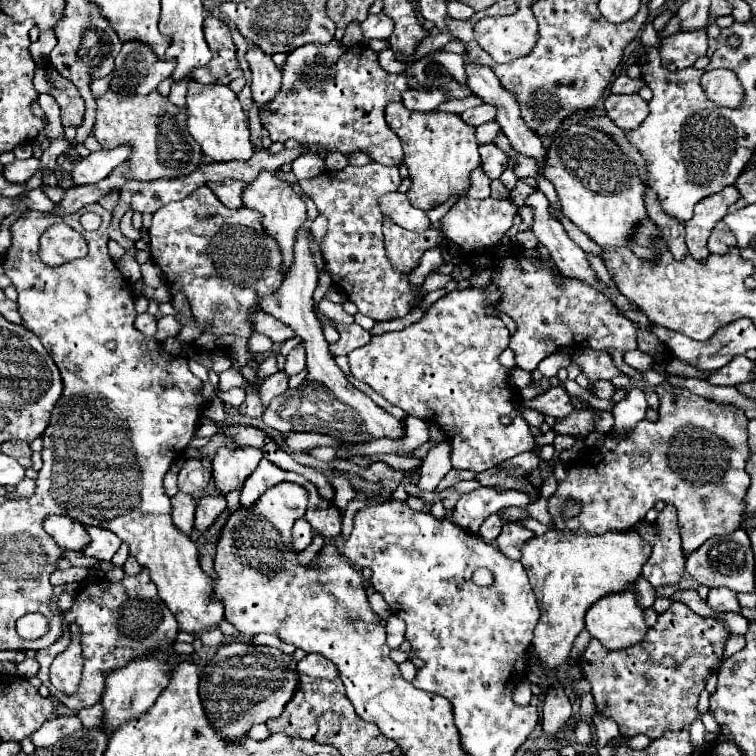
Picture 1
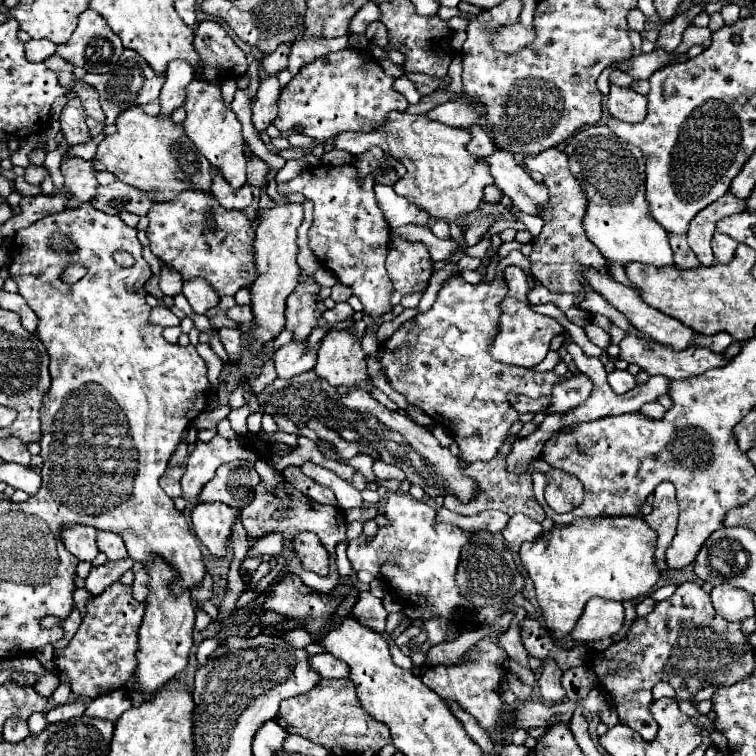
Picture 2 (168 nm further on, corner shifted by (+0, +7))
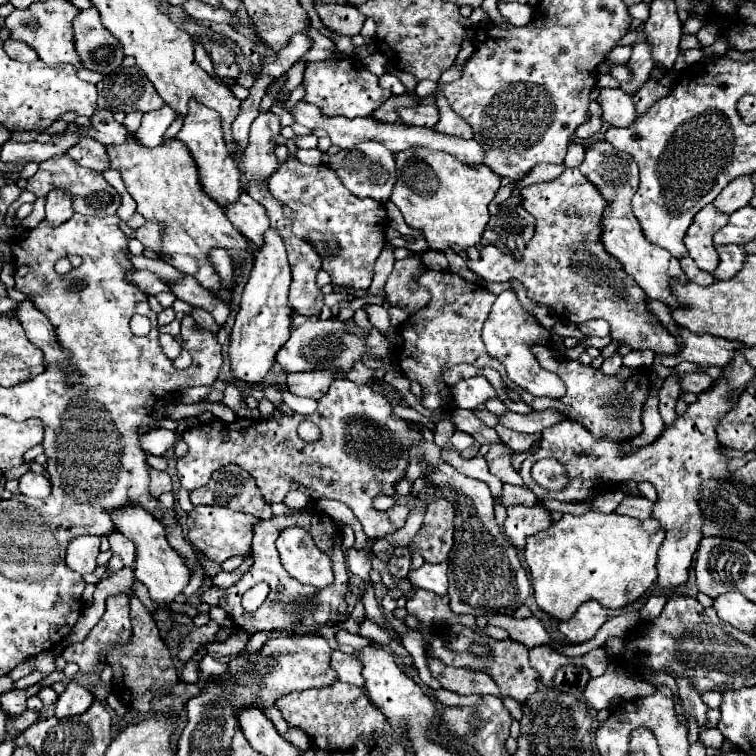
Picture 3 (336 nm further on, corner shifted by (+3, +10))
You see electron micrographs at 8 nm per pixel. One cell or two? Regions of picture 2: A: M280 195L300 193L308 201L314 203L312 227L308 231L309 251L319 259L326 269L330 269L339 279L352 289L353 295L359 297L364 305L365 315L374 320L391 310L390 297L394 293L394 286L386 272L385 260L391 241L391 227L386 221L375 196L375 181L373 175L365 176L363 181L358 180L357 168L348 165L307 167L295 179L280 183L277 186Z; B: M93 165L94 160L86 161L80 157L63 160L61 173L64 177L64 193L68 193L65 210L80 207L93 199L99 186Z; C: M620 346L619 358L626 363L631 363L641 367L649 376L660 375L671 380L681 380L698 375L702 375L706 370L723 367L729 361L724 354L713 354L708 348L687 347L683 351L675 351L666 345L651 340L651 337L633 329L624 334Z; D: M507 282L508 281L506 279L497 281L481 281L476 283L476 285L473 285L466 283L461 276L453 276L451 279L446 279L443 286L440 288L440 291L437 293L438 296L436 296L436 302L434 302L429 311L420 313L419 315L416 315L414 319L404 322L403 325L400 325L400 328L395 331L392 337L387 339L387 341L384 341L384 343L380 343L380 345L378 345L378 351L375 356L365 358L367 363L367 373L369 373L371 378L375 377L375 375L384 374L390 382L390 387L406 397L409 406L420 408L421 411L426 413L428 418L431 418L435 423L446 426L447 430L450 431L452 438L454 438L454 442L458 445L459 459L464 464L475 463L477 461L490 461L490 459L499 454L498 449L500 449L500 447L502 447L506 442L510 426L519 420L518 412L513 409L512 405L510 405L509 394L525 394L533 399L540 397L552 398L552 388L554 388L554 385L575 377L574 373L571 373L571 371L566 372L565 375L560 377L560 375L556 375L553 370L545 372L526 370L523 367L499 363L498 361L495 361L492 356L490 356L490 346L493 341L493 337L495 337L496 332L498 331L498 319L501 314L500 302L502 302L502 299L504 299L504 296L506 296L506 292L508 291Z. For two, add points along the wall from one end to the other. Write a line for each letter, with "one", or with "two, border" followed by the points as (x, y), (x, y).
A: one
B: one
C: one
D: one

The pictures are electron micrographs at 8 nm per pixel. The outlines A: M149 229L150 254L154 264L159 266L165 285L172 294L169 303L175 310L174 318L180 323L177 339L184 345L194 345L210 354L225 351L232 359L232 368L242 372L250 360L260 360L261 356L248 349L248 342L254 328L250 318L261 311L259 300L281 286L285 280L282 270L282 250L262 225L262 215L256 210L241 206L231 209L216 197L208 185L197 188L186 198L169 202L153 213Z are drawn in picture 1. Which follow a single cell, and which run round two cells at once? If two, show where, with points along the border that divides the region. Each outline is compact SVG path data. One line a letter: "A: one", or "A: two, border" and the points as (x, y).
A: one

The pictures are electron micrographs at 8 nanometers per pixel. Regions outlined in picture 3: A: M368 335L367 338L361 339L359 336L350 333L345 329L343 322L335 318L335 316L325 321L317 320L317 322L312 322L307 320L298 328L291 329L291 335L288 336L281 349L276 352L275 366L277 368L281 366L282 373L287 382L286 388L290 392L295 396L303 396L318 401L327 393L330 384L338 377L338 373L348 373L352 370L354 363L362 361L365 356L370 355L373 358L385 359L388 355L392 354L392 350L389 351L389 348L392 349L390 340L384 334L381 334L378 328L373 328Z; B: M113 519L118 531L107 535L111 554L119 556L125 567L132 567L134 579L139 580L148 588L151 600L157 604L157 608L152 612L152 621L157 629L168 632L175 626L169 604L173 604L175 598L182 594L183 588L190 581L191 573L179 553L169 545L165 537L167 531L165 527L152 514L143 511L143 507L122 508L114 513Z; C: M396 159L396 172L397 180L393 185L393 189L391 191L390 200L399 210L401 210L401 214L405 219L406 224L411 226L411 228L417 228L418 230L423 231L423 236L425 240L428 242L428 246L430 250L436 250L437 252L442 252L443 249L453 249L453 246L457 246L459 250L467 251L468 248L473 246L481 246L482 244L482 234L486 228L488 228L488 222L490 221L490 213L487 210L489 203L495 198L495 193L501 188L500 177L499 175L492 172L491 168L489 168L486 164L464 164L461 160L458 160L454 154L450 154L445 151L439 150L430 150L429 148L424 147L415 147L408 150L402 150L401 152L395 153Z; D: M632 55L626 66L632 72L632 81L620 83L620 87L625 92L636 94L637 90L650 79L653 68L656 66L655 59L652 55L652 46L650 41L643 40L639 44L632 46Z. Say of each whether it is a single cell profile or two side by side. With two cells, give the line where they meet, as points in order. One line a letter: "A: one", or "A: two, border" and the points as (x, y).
A: two, border (337, 373), (330, 368), (316, 368), (291, 371), (284, 374)
B: two, border (117, 531), (120, 531), (134, 545), (132, 566)
C: one
D: one

